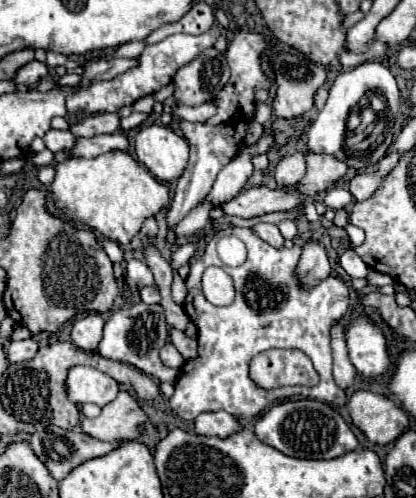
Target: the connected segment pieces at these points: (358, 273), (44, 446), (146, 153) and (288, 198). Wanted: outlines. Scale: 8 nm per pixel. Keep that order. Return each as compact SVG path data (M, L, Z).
M352 249L344 251L344 253L340 255L338 263L340 263L340 267L342 267L352 279L364 279L366 273L368 273L368 265L366 265Z
M48 425L46 429L40 429L30 437L30 447L36 457L46 465L50 475L60 481L80 463L106 455L108 451L118 447L118 441L100 443L80 429L66 431L58 429L56 425Z
M148 125L138 131L134 153L156 179L172 181L186 169L188 141L166 125Z
M298 185L278 189L278 187L252 187L242 191L238 197L222 205L222 211L226 215L238 215L238 217L254 217L274 211L290 211L294 209L302 199L302 193L298 193Z

